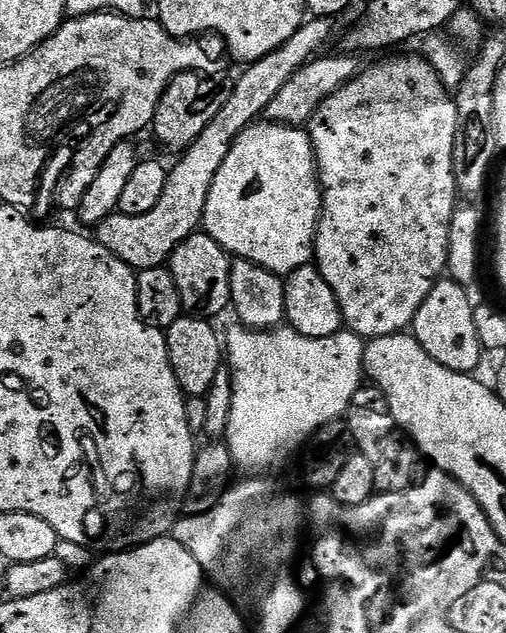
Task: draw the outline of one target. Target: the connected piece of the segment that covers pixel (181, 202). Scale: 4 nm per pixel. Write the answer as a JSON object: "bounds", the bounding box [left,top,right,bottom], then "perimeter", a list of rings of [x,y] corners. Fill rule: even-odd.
{"bounds":[94,17,333,273],"perimeter":[[[328,17],[309,18],[298,29],[298,33],[294,33],[294,37],[290,37],[290,41],[286,41],[278,49],[274,49],[274,53],[247,64],[243,68],[244,72],[241,73],[240,80],[237,78],[233,82],[230,97],[226,101],[226,105],[222,105],[218,117],[214,117],[214,121],[210,121],[210,125],[189,145],[187,151],[177,158],[180,160],[174,165],[171,164],[166,189],[162,192],[158,205],[154,205],[154,209],[150,209],[150,213],[145,215],[117,213],[106,217],[101,223],[95,224],[94,238],[96,242],[106,249],[110,249],[110,253],[114,253],[126,266],[131,267],[137,273],[165,266],[168,258],[174,253],[174,249],[178,249],[178,245],[182,245],[182,241],[186,241],[186,237],[197,234],[198,228],[203,224],[206,197],[210,197],[210,185],[214,185],[214,177],[218,173],[218,169],[222,169],[222,161],[226,161],[226,153],[230,153],[232,143],[247,127],[251,127],[267,112],[270,101],[274,101],[274,97],[278,97],[278,91],[290,81],[290,77],[294,77],[298,73],[298,69],[302,69],[306,63],[312,62],[327,48],[324,46],[332,39],[332,23],[333,20]]]}

